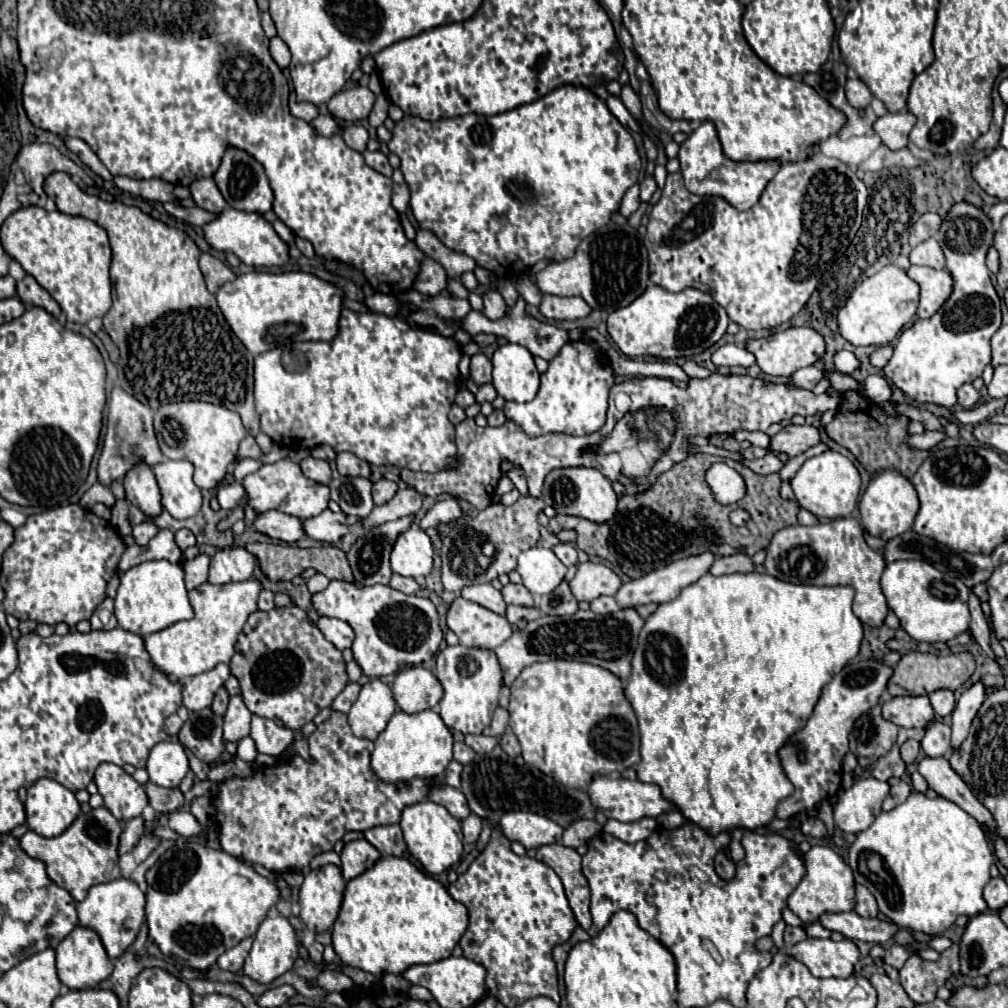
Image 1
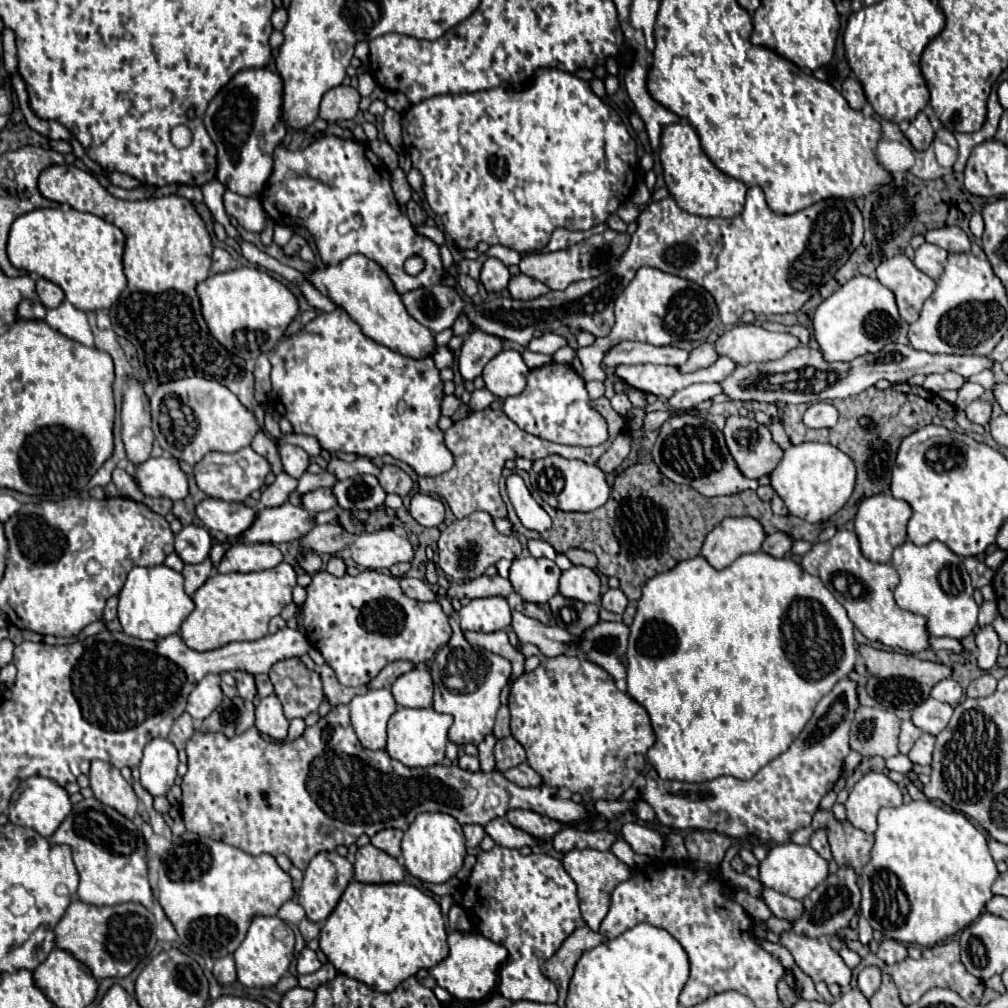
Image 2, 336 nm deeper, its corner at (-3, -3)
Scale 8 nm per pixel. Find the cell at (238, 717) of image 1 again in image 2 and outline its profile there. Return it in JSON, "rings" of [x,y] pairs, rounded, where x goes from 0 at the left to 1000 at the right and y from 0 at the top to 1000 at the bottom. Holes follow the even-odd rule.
{"rings":[[[235,665],[231,667],[233,675],[235,675],[235,687],[239,692],[245,692],[245,694],[251,694],[253,688],[255,688],[255,683],[253,683],[253,671],[247,669],[247,667],[241,667],[241,665]]]}

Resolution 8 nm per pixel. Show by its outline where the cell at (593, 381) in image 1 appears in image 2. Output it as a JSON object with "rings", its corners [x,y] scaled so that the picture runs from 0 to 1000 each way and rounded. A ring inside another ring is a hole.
{"rings":[[[543,361],[523,371],[523,385],[499,401],[501,411],[521,429],[539,437],[566,442],[594,442],[602,437],[602,419],[584,403],[584,393],[576,373],[563,361]]]}

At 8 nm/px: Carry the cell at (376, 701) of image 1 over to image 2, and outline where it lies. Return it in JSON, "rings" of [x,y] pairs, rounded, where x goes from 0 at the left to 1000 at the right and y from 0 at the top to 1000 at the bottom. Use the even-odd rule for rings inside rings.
{"rings":[[[376,683],[352,690],[346,698],[348,716],[356,736],[366,744],[380,744],[384,740],[384,714],[394,704],[388,685]]]}

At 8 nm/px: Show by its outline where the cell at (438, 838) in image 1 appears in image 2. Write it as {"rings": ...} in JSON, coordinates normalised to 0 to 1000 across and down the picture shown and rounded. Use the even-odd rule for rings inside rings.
{"rings":[[[422,806],[416,808],[412,812],[412,815],[404,821],[404,825],[400,827],[400,851],[402,851],[402,861],[416,873],[420,875],[430,875],[430,877],[439,877],[445,871],[449,871],[457,859],[459,859],[459,851],[461,851],[461,829],[457,823],[457,817],[445,810],[445,808],[438,808],[438,806]]]}

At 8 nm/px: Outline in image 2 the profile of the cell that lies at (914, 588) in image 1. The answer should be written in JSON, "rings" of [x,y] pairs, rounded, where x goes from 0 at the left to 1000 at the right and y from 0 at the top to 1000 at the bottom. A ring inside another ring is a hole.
{"rings":[[[926,536],[916,542],[898,538],[888,544],[884,562],[894,571],[894,577],[888,585],[888,595],[892,603],[918,611],[924,631],[941,631],[955,635],[967,625],[971,601],[965,595],[963,573],[955,562],[955,556],[936,538]]]}

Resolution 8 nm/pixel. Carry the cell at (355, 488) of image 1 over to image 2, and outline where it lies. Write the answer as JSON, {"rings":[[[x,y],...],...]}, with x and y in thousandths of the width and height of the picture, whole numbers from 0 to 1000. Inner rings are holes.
{"rings":[[[368,470],[338,476],[330,482],[330,490],[338,504],[344,506],[370,506],[382,498],[382,488],[376,476]]]}

